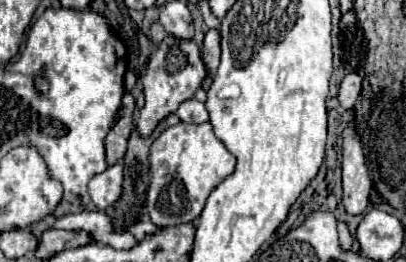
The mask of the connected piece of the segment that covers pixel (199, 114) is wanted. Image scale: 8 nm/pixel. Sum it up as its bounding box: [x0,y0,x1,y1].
[176,99,208,123]

